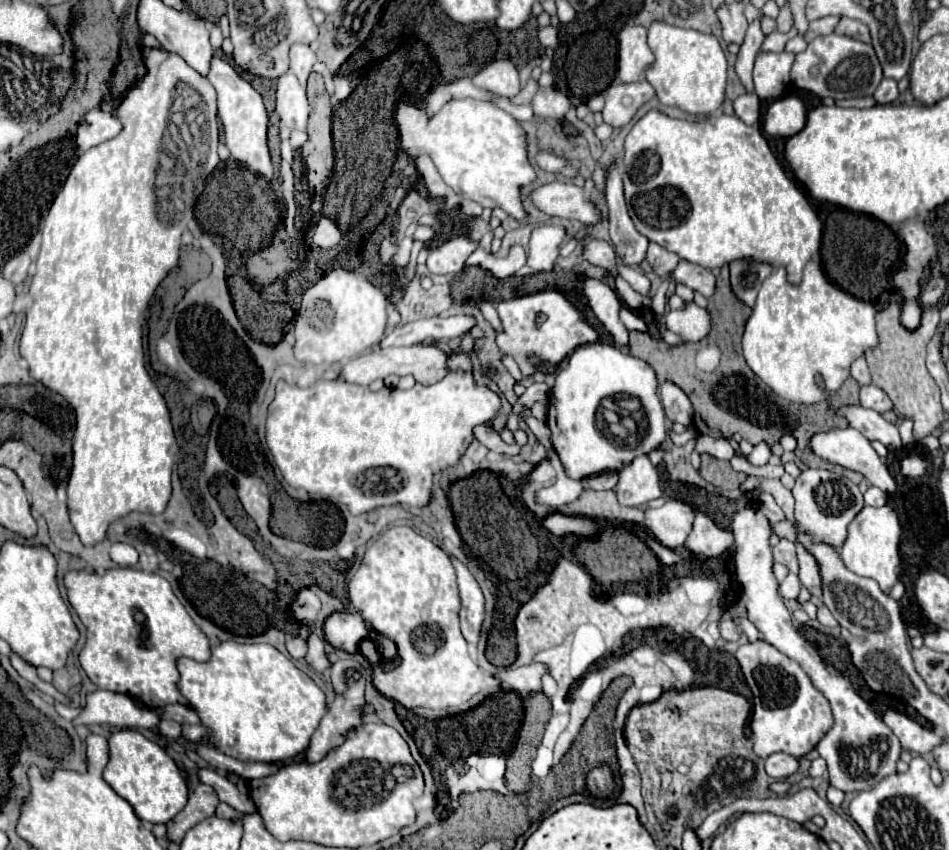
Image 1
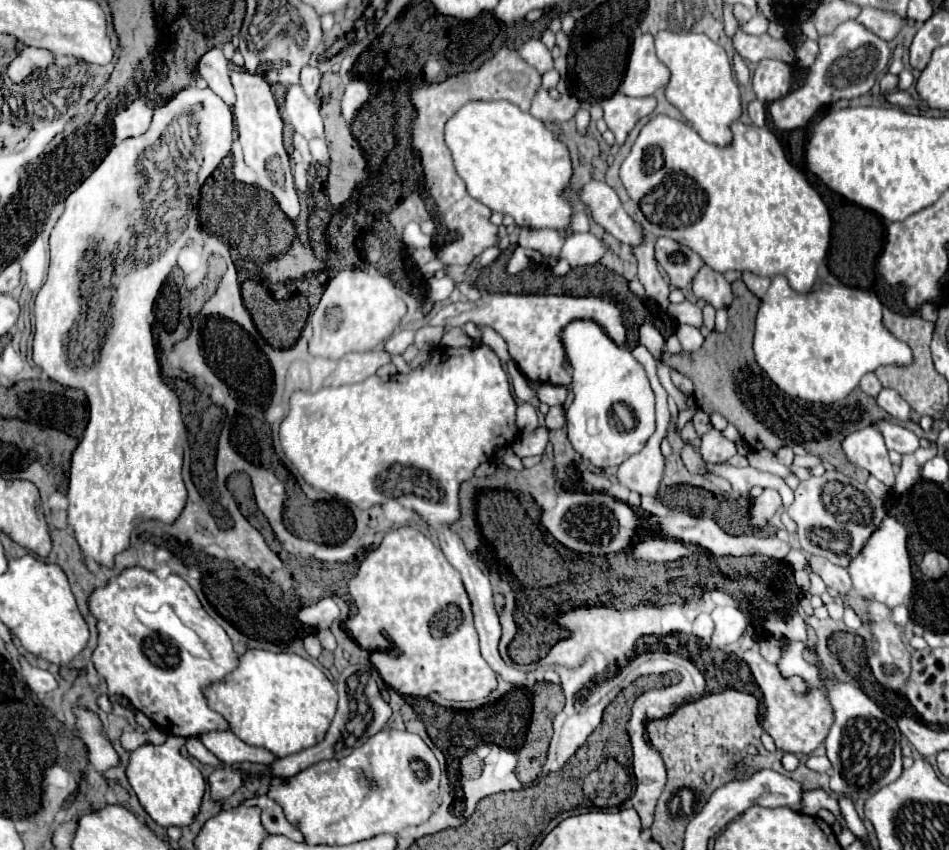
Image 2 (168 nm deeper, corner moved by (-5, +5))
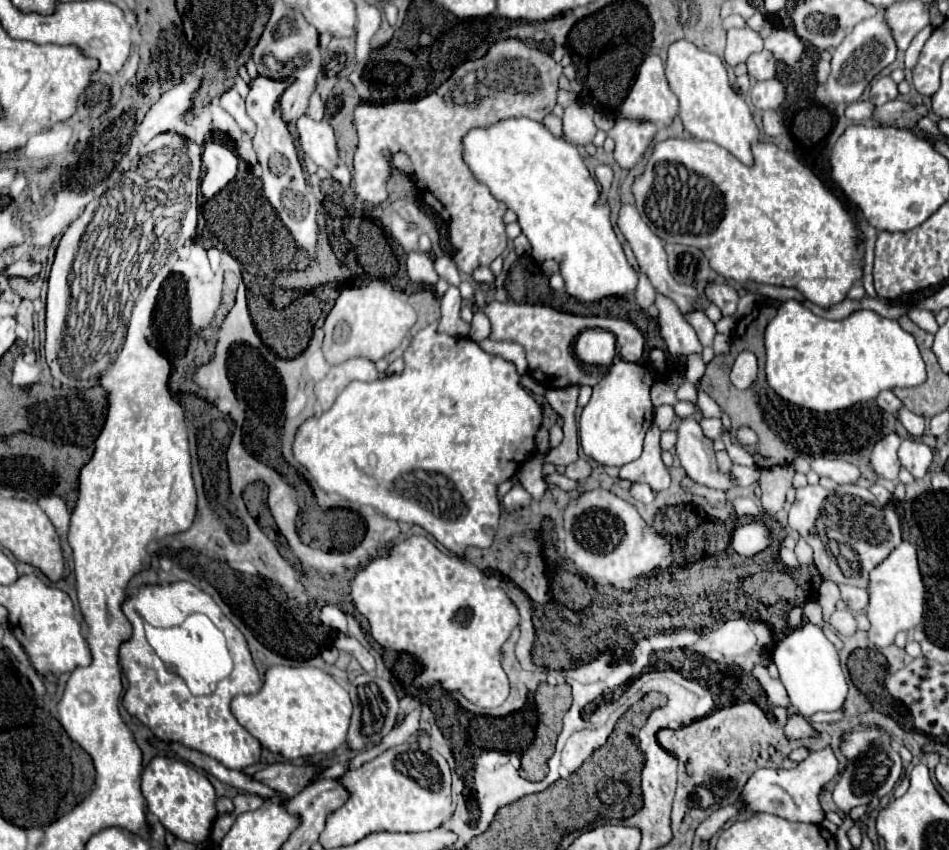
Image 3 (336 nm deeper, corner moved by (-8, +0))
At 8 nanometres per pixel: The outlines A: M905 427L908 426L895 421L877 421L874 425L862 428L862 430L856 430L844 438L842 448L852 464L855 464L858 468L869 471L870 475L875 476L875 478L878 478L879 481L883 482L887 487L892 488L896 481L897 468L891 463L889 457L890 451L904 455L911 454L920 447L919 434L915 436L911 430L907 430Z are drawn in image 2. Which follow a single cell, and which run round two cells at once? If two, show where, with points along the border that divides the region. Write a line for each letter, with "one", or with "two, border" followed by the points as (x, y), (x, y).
A: two, border (873, 425), (879, 430), (889, 451)

